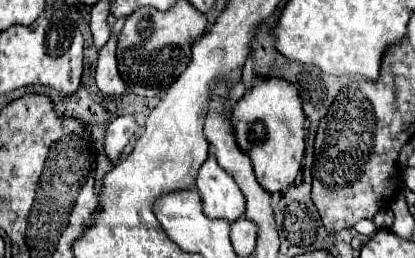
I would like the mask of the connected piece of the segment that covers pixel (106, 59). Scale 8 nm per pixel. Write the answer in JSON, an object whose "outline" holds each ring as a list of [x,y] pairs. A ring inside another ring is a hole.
{"outline":[[[111,34],[107,44],[99,50],[99,62],[95,70],[95,82],[99,90],[107,96],[119,96],[125,92],[125,82],[121,80],[119,70],[117,70],[115,46],[117,46],[117,36]]]}

